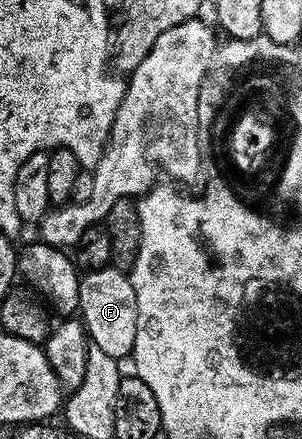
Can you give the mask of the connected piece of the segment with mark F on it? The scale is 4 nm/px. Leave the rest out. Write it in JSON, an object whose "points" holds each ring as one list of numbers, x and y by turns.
{"points":[[113,266,86,272,80,279,78,312,93,347,104,350,104,354,119,362,133,353,136,342,136,290,132,290,127,273]]}

